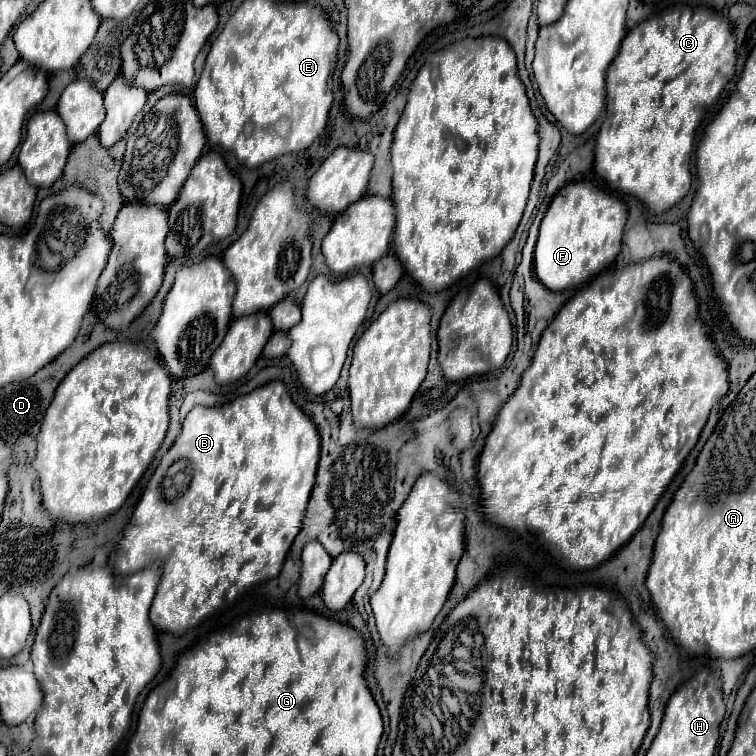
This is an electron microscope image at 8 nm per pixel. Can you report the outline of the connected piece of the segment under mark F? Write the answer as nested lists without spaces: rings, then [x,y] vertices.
[[[570,182],[554,196],[542,224],[534,252],[534,272],[548,290],[566,290],[586,284],[606,270],[618,256],[626,226],[626,206],[592,182]]]

